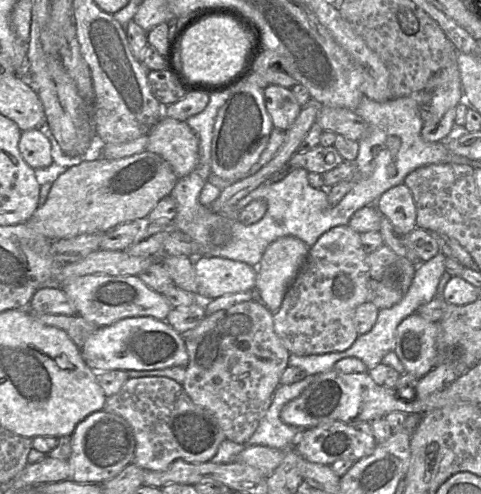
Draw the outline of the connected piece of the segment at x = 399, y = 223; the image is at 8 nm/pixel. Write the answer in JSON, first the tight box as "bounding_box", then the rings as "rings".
{"bounding_box":[375,183,416,235],"rings":[[[403,183],[380,195],[375,206],[400,232],[408,235],[416,228],[416,207],[410,189]]]}

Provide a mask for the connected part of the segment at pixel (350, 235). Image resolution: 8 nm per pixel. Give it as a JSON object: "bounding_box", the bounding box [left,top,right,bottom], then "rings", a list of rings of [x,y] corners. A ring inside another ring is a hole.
{"bounding_box":[273,226,369,356],"rings":[[[337,226],[324,233],[310,247],[294,281],[287,290],[281,306],[273,312],[274,330],[290,354],[306,356],[347,350],[359,336],[354,324],[356,308],[368,302],[369,266],[362,248],[360,234],[346,226]]]}

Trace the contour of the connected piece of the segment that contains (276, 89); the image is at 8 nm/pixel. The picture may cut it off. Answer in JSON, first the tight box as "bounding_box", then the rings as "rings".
{"bounding_box":[263,84,301,131],"rings":[[[276,84],[268,85],[263,89],[263,98],[273,128],[286,131],[294,123],[301,110],[291,88]]]}

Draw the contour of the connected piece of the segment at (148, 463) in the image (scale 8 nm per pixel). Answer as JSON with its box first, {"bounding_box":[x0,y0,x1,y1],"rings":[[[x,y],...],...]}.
{"bounding_box":[104,377,226,470],"rings":[[[139,377],[128,379],[119,392],[107,397],[104,409],[125,419],[132,428],[136,448],[133,464],[144,470],[165,470],[175,460],[190,463],[210,461],[216,454],[220,443],[226,440],[215,417],[204,408],[194,404],[181,384],[166,377]]]}

